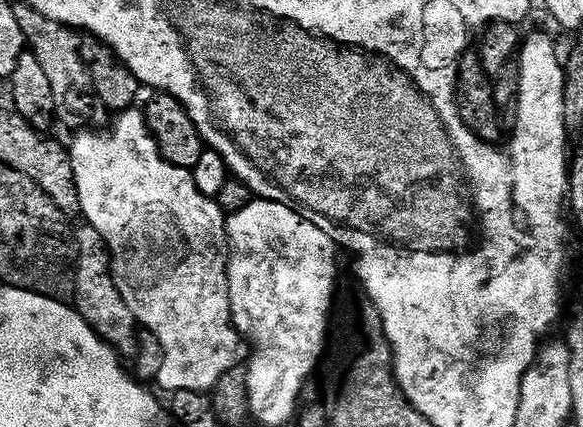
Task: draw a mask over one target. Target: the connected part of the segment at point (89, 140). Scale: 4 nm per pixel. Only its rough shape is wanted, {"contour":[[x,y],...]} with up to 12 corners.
{"contour":[[142,108],[70,142],[166,391],[236,366],[227,217]]}

